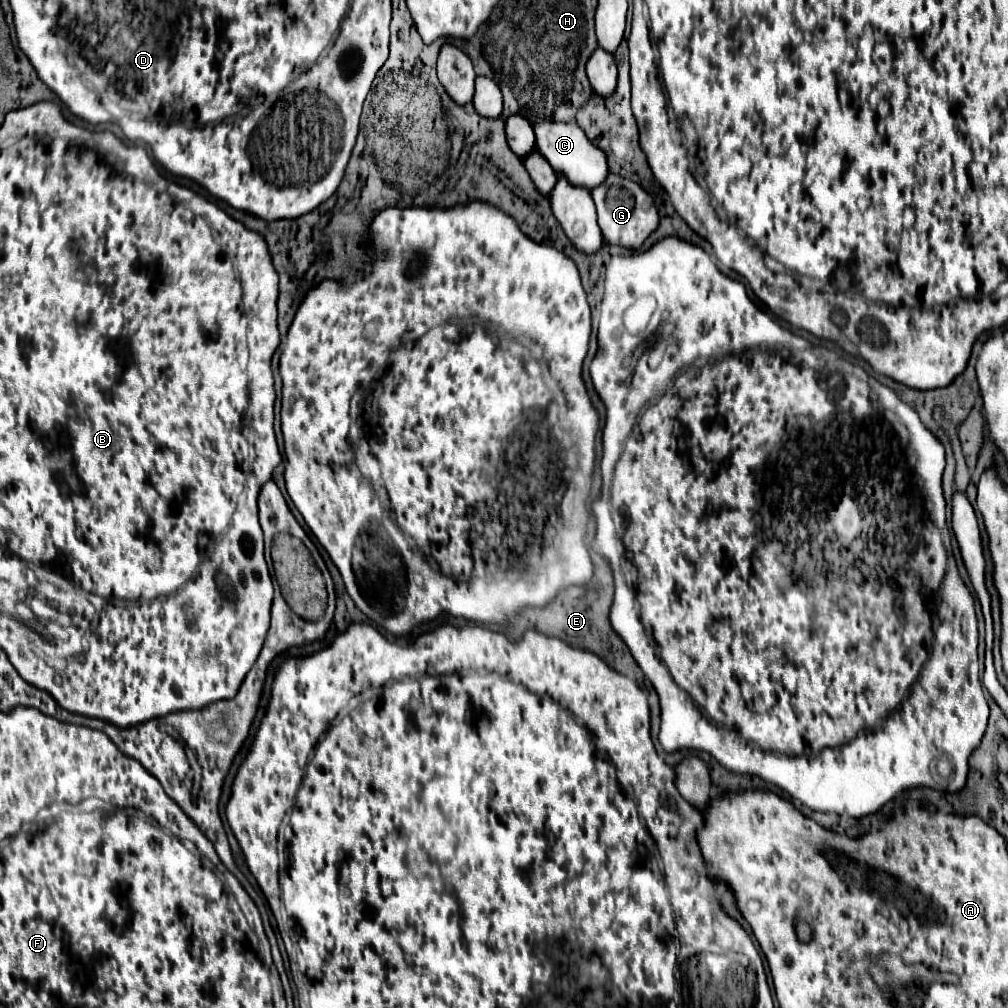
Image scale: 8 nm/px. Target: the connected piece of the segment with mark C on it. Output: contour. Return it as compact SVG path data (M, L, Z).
M541 122L535 124L535 136L537 136L537 150L547 158L547 162L553 166L557 174L565 174L573 186L585 186L591 190L593 186L599 186L609 176L609 164L607 154L595 146L585 132L575 122Z

